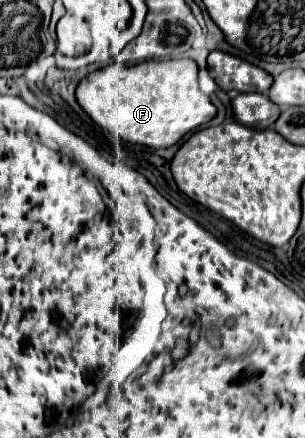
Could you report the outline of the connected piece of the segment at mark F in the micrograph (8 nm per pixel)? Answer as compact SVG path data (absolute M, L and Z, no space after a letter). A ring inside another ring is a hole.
M150 60L140 64L110 64L80 80L78 104L113 137L150 148L170 148L190 130L210 122L216 108L198 88L194 60Z

